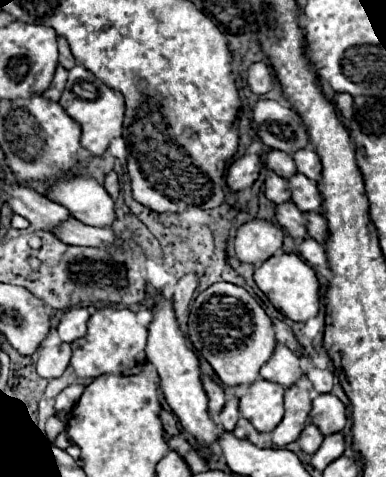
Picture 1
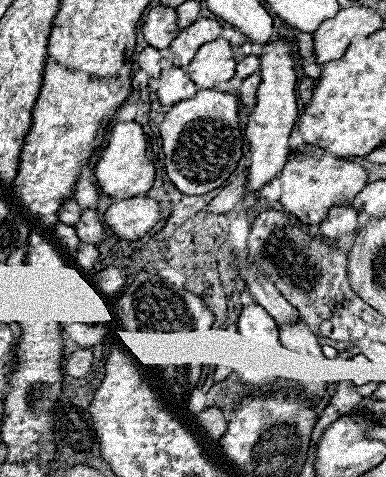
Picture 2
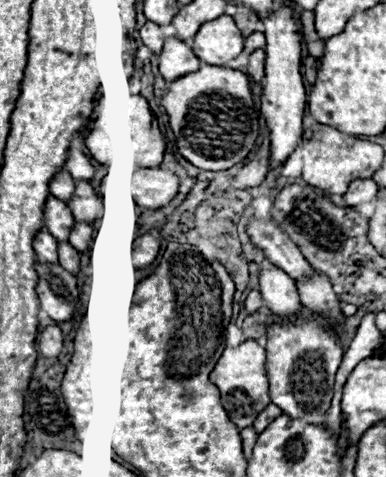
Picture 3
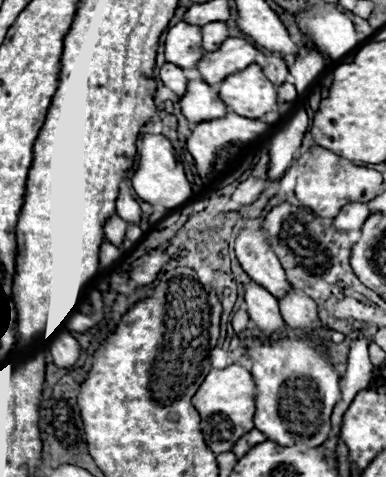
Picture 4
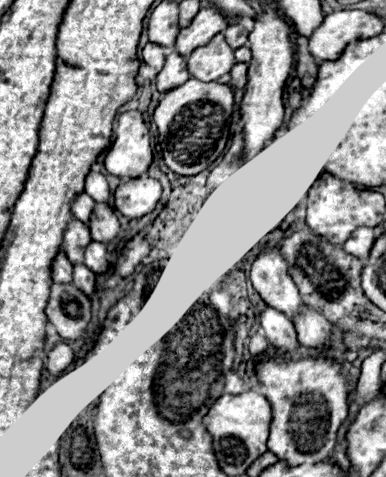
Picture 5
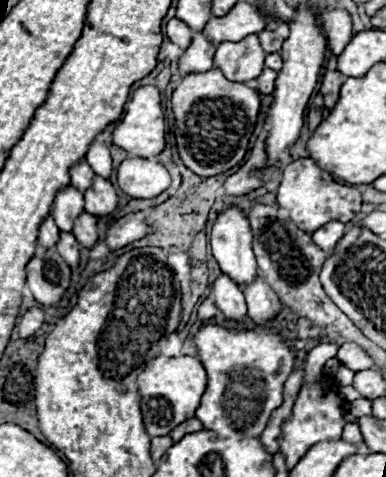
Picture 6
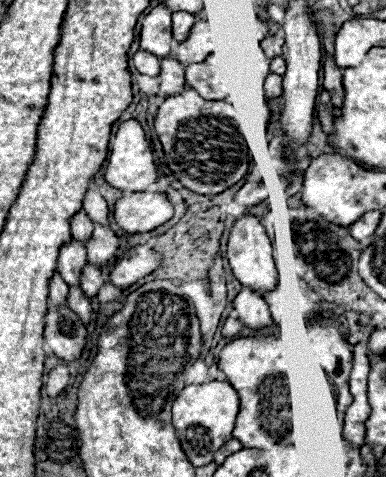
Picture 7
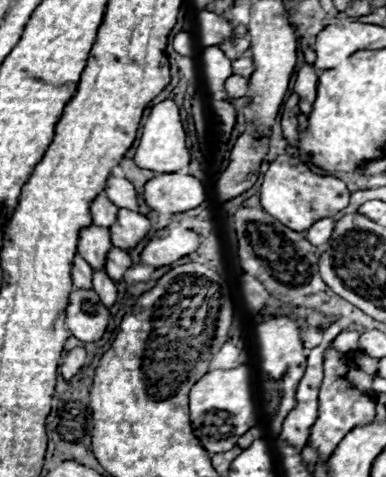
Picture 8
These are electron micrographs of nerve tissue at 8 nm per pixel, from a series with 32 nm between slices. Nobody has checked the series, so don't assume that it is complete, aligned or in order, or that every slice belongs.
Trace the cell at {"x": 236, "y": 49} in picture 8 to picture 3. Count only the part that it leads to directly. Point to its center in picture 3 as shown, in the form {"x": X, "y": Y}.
{"x": 248, "y": 21}

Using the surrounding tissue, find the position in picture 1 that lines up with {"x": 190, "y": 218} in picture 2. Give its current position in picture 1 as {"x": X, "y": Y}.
{"x": 203, "y": 265}

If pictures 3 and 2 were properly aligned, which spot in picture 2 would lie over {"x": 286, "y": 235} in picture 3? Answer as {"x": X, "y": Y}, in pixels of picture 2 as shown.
{"x": 264, "y": 266}

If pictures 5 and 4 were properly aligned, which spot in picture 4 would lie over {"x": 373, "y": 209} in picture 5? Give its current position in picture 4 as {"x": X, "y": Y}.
{"x": 370, "y": 184}

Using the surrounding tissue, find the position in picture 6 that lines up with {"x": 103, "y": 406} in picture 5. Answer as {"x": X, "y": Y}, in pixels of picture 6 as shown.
{"x": 46, "y": 348}

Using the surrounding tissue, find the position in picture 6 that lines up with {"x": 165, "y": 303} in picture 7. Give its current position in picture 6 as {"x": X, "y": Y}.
{"x": 154, "y": 271}

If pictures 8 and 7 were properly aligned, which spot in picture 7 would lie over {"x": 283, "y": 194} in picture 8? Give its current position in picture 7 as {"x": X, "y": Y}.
{"x": 331, "y": 188}

